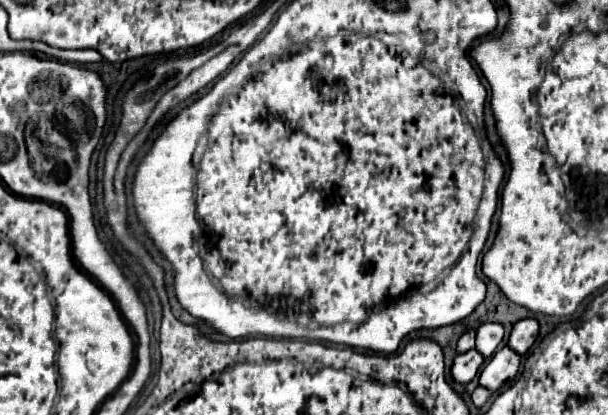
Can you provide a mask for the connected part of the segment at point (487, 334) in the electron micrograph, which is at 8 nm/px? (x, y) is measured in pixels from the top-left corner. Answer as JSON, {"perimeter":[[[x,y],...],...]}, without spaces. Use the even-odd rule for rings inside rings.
{"perimeter":[[[482,324],[476,330],[476,350],[484,358],[490,358],[498,348],[498,344],[502,342],[502,338],[504,338],[502,324]]]}

